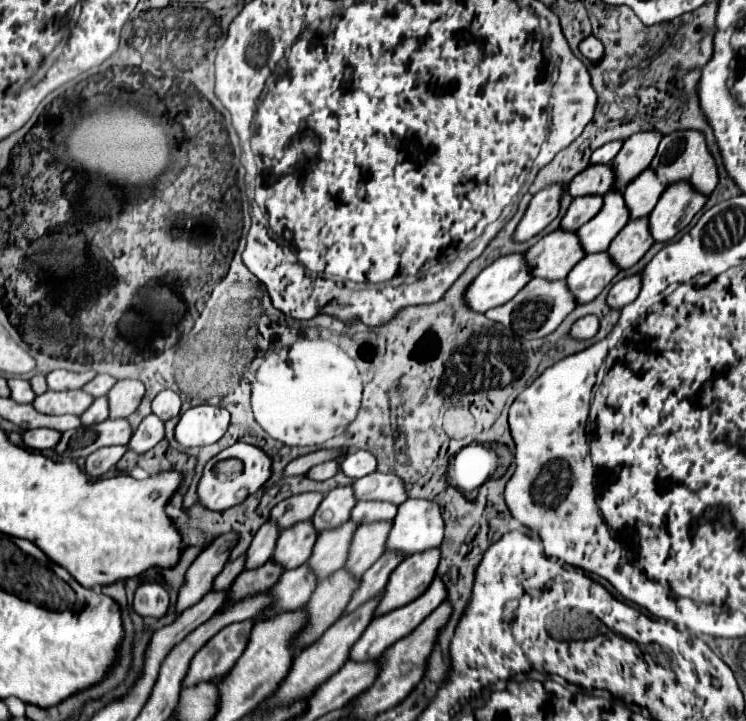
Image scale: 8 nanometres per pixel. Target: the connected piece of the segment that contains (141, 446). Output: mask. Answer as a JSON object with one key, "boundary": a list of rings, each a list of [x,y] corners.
{"boundary":[[[149,414],[141,424],[139,428],[133,432],[127,448],[135,450],[135,452],[145,452],[145,450],[151,450],[159,440],[163,440],[163,422],[155,416],[155,414]]]}

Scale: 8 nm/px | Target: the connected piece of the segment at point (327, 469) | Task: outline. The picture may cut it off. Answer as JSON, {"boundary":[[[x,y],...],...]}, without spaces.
{"boundary":[[[329,460],[329,462],[323,462],[323,464],[313,466],[313,468],[307,472],[307,478],[311,478],[311,480],[329,480],[331,476],[337,474],[337,470],[339,470],[337,462]]]}

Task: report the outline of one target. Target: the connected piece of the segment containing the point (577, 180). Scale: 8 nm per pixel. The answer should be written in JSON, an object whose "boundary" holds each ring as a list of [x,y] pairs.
{"boundary":[[[609,164],[587,166],[569,182],[569,196],[571,198],[603,196],[611,190],[611,184],[613,184],[613,172]]]}

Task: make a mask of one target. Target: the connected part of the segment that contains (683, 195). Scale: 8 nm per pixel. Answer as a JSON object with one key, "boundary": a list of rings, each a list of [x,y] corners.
{"boundary":[[[673,184],[673,188],[667,188],[649,214],[649,232],[653,240],[669,242],[675,234],[689,226],[705,202],[707,198],[699,192],[693,192],[693,188],[687,184]]]}

